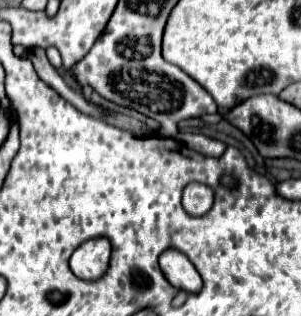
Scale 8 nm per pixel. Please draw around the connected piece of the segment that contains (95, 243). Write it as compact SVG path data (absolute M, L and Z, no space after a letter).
M95 237L81 243L71 255L71 271L81 279L99 279L109 267L111 243L105 237Z

